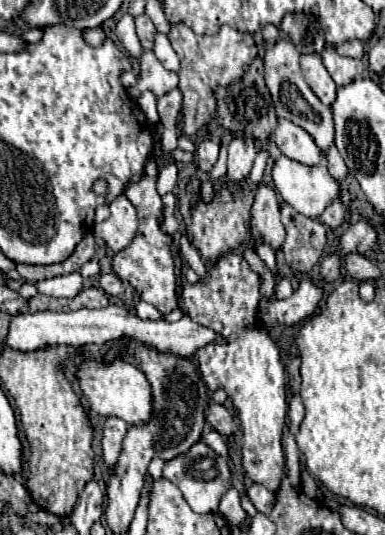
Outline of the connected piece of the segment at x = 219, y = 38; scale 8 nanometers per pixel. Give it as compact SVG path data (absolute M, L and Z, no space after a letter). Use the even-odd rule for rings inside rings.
M176 24L168 34L172 48L180 58L180 92L184 96L182 102L182 132L196 134L216 116L216 102L214 102L214 88L218 84L228 86L234 80L240 80L242 74L248 70L253 59L258 55L257 46L250 34L240 32L236 28L223 25L216 36L198 36L188 26Z

